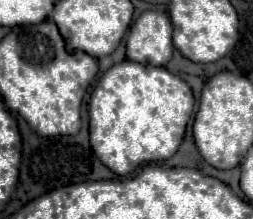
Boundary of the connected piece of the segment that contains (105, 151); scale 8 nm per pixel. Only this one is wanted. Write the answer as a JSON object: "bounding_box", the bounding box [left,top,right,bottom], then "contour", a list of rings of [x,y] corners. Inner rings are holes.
{"bounding_box":[90,60,192,176],"contour":[[[124,60],[104,72],[90,96],[90,146],[100,162],[120,176],[148,162],[168,160],[184,138],[192,106],[192,90],[180,76],[166,68]]]}

